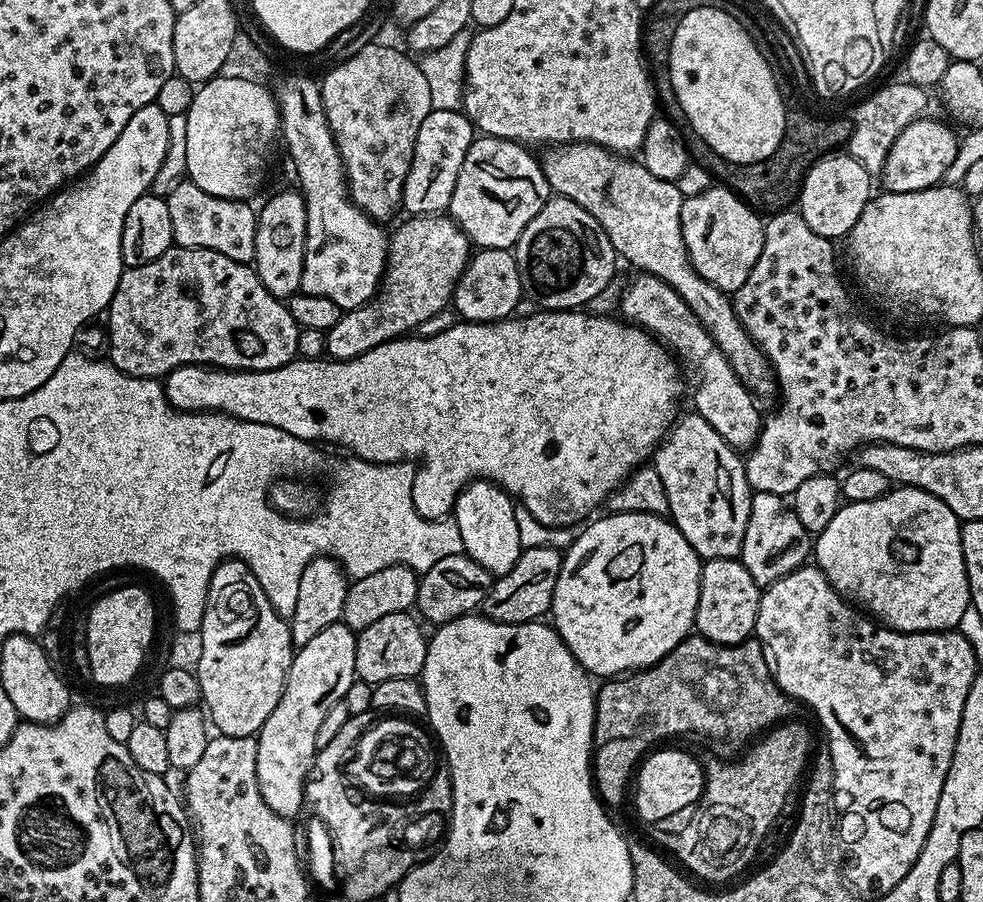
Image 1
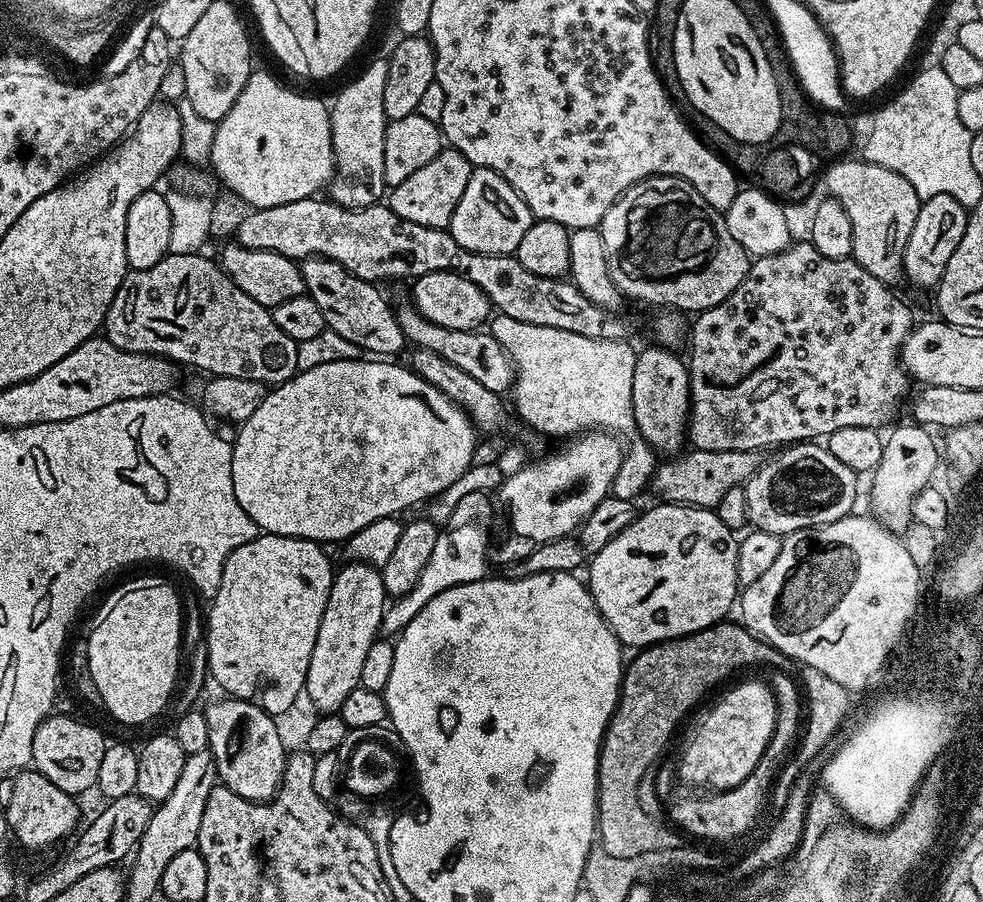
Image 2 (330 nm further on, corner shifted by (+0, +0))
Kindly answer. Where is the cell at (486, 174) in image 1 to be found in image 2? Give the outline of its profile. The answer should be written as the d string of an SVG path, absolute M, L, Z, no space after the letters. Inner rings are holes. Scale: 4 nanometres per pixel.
M473 167L470 182L466 182L466 190L462 198L458 198L458 206L454 206L447 231L452 233L458 246L466 246L466 250L471 252L511 256L518 250L522 237L533 222L530 206L526 206L518 190L514 190L514 186L510 186L502 174L489 168Z

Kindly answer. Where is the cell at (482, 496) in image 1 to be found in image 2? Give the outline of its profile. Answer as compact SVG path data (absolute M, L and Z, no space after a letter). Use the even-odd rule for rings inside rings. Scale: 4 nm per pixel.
M311 256L300 264L307 295L318 302L322 310L325 325L334 334L342 334L346 342L354 342L365 353L375 354L380 358L396 358L406 348L404 331L396 317L396 308L388 305L388 300L379 292L371 280L363 280L338 262L321 256Z

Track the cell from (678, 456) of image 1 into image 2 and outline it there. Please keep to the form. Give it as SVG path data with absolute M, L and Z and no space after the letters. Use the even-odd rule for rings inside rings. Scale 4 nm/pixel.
M651 346L652 348L640 348L636 353L634 362L633 378L633 414L637 423L637 428L642 434L642 438L657 453L676 454L685 447L686 429L688 427L688 417L692 407L692 383L688 378L688 365L683 359L680 360L675 355L675 351L663 346Z

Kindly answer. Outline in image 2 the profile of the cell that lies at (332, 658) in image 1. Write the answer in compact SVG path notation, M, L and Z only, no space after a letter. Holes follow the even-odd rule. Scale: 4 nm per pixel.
M345 563L345 568L335 573L330 586L330 598L326 598L326 610L322 610L322 622L318 626L318 638L314 638L314 654L310 654L310 666L306 674L304 692L312 704L324 714L339 713L346 694L360 687L362 662L366 650L381 635L380 624L384 620L386 593L380 577L380 568L371 564Z

